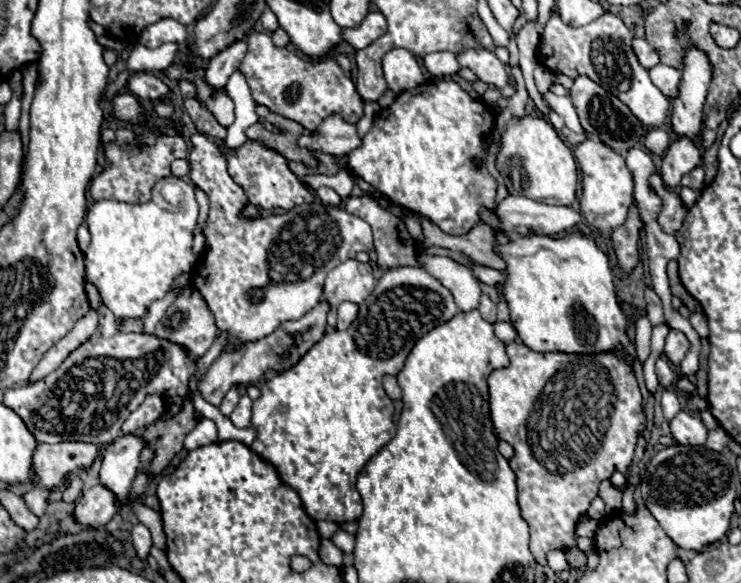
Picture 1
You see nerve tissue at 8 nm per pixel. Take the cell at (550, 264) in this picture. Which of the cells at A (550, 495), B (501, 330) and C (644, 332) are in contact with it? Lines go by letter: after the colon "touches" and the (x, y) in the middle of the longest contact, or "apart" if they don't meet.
A: touches (577, 352)
B: touches (515, 329)
C: touches (635, 350)

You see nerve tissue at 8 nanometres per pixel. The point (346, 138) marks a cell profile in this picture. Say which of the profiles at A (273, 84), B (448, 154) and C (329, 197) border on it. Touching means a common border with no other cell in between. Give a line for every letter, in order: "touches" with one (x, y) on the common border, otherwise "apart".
A: touches (335, 114)
B: touches (357, 147)
C: apart

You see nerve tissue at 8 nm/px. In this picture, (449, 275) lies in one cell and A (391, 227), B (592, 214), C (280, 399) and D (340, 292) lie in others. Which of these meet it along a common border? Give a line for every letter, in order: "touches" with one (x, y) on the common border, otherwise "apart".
A: touches (417, 258)
B: apart
C: touches (441, 284)
D: apart

